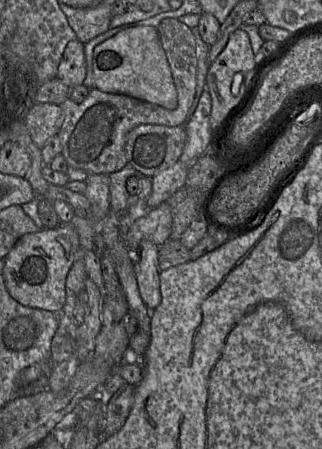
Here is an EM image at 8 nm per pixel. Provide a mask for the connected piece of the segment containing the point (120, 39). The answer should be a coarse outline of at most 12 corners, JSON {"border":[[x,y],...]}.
{"border":[[157,28],[98,44],[95,88],[177,108]]}

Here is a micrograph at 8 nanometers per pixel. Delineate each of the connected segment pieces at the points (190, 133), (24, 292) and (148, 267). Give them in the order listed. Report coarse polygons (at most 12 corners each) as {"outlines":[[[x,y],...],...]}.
{"outlines":[[[204,89],[179,161],[191,164],[210,151],[211,96]],[[70,223],[24,234],[4,258],[9,294],[60,312],[79,248]],[[142,240],[130,251],[140,296],[161,302],[159,246]]]}

